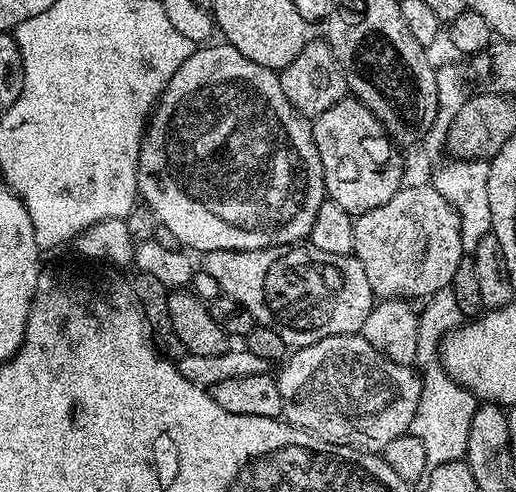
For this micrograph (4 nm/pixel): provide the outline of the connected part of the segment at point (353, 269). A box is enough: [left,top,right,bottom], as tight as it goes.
[199,242,375,350]

